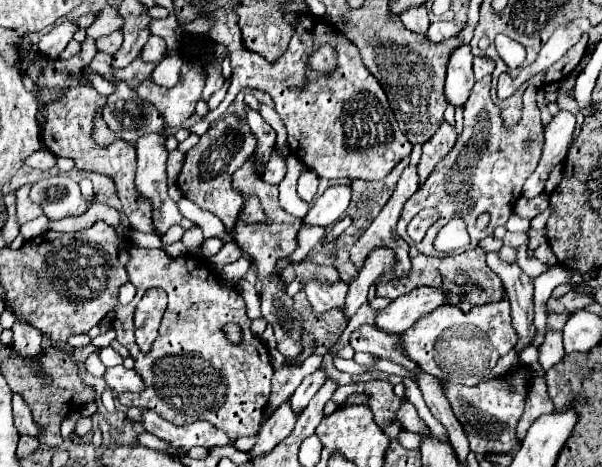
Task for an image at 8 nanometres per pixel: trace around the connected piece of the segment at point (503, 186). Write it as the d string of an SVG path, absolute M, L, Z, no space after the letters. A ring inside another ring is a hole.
M485 76L483 80L475 82L471 96L465 104L463 112L463 132L455 144L455 148L435 166L433 174L427 178L425 186L407 200L403 208L403 216L399 220L397 232L401 238L409 240L407 236L407 224L411 218L421 210L421 208L453 208L459 210L461 216L465 218L467 228L475 224L477 216L487 212L491 216L489 228L485 230L485 236L491 236L497 226L503 226L515 206L515 202L521 198L521 188L527 176L535 170L535 164L541 156L543 150L543 128L541 128L541 116L539 108L535 102L537 88L527 86L523 94L523 110L521 110L521 120L513 128L505 128L499 108L493 104L491 96L491 76ZM527 146L527 152L519 152L521 148ZM475 198L475 208L467 212L469 202Z

